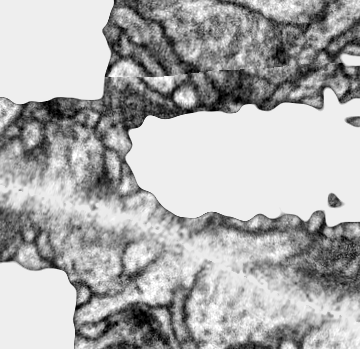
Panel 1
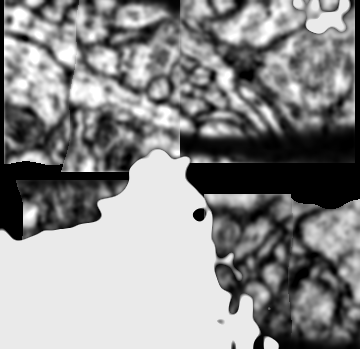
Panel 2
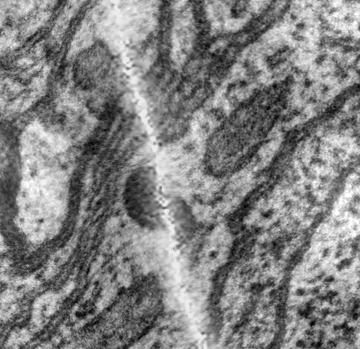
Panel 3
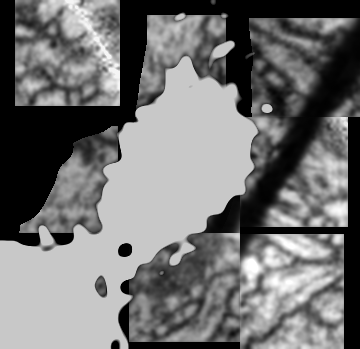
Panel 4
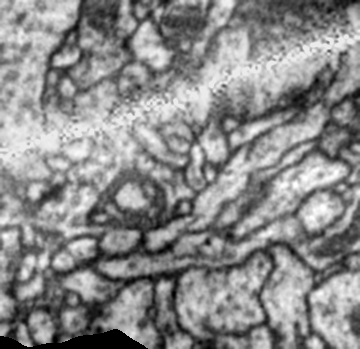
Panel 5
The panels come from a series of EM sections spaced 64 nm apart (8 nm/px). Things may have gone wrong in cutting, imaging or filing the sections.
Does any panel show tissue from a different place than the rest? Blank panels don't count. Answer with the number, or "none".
3

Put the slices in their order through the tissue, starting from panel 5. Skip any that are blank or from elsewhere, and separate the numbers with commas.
5, 4, 2, 1

